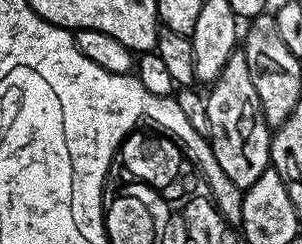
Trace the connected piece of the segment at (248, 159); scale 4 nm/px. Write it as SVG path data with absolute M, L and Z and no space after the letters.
M243 50L233 51L209 91L212 92L206 95L206 118L210 121L207 138L214 149L214 157L218 157L222 173L226 173L236 187L243 189L254 185L254 181L269 170L272 131L266 117L260 112L258 93L254 90L254 81L250 81L250 65L246 65Z

